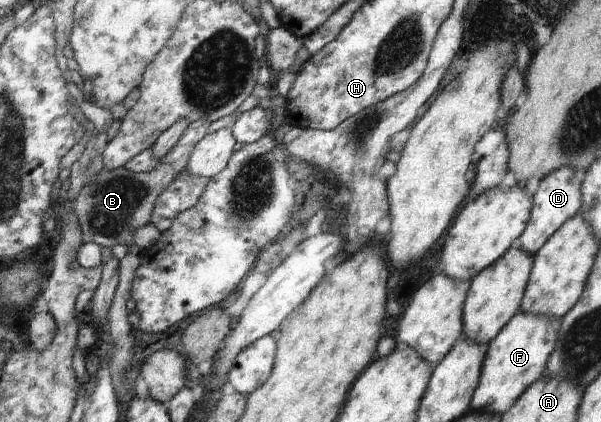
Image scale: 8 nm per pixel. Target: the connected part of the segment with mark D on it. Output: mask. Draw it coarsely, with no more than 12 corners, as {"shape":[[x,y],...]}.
{"shape":[[571,166],[540,181],[515,246],[535,257],[584,204]]}

